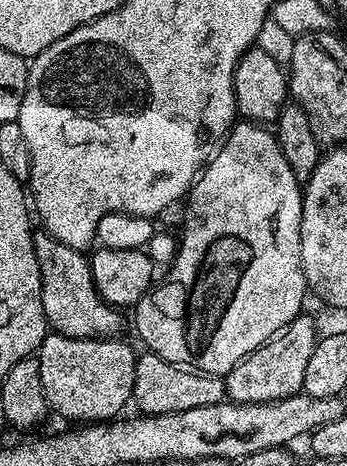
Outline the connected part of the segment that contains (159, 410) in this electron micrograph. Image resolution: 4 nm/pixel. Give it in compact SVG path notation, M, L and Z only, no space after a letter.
M143 353L135 360L131 397L134 406L139 406L143 415L164 415L224 402L225 383L218 375L204 375L194 369L165 361L156 355Z

